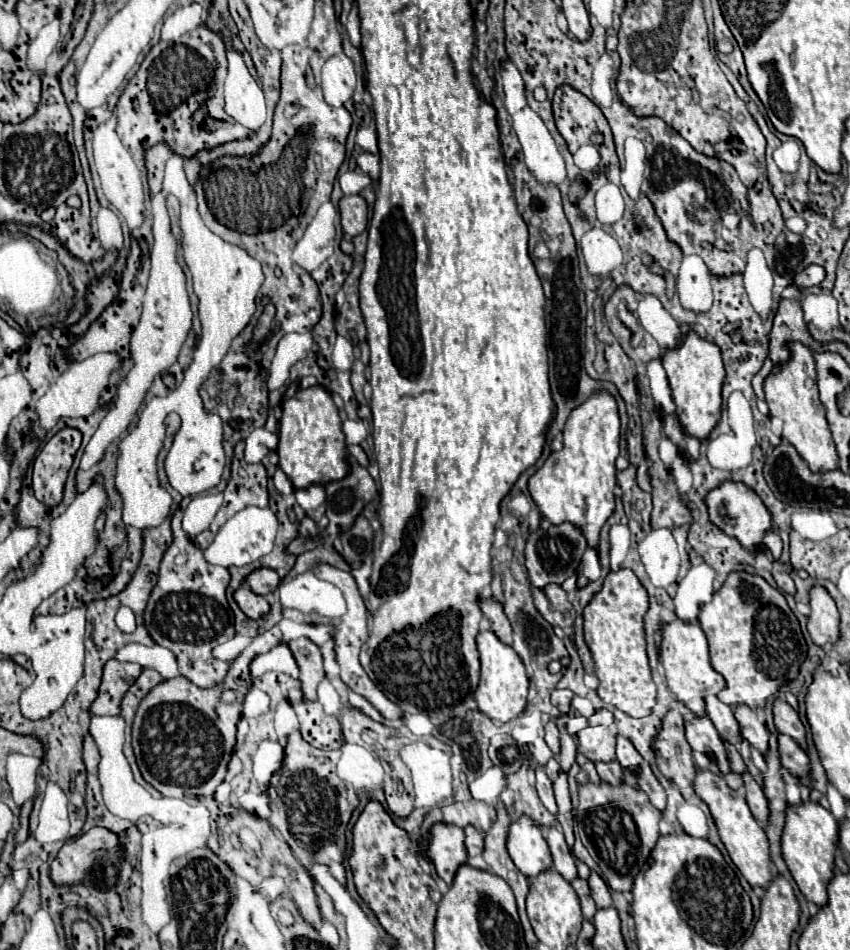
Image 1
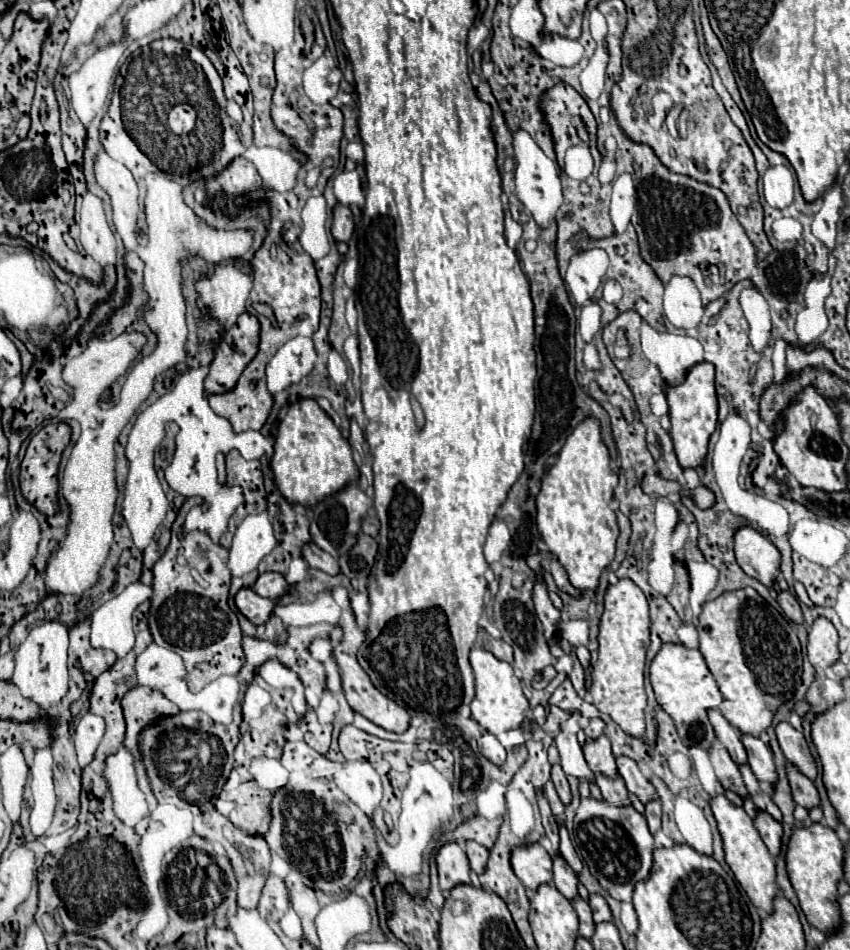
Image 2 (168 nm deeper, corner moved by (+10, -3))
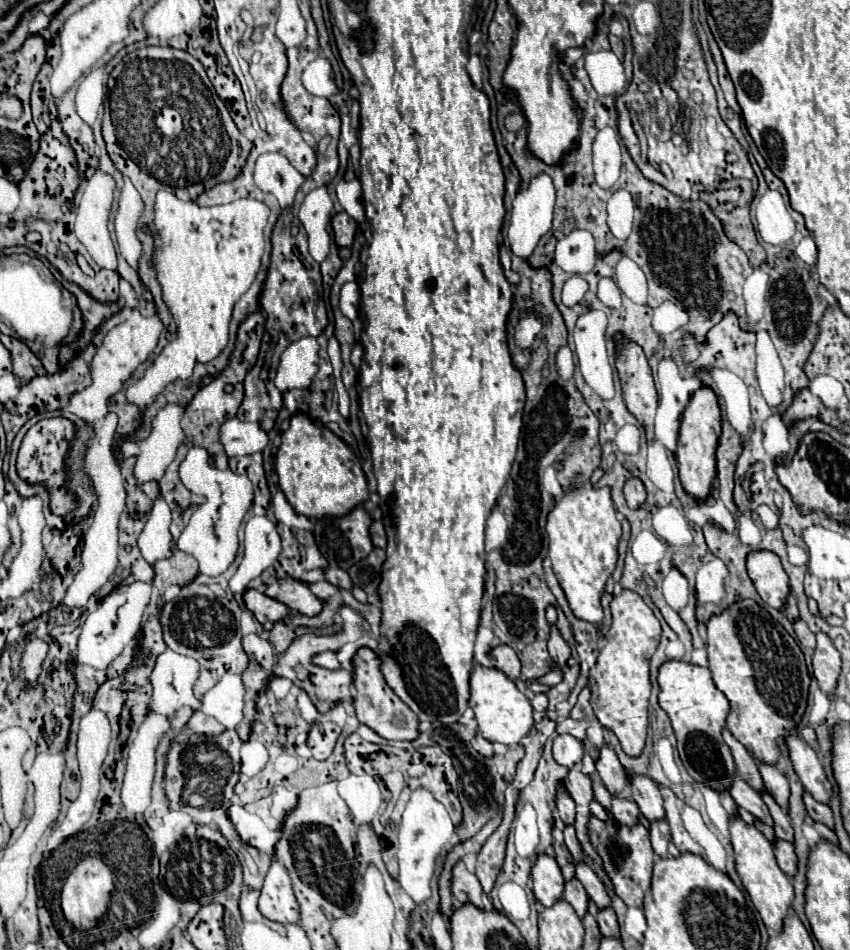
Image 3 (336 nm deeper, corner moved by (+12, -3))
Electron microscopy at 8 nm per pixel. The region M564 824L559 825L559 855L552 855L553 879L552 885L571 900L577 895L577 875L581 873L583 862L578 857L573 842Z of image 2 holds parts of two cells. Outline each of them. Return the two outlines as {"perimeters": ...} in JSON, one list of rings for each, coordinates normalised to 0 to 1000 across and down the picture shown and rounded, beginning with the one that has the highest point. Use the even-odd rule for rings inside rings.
{"perimeters":[[[[664,867],[658,868],[658,900],[666,905],[667,911],[672,912],[672,916],[675,916],[678,921],[681,921],[686,913],[686,907],[684,903],[680,902],[674,892],[672,881],[669,881],[666,873]]],[[[649,900],[651,908],[651,925],[649,932],[664,942],[665,945],[672,947],[679,942],[680,923],[672,912],[667,911],[666,905],[659,900]]]]}

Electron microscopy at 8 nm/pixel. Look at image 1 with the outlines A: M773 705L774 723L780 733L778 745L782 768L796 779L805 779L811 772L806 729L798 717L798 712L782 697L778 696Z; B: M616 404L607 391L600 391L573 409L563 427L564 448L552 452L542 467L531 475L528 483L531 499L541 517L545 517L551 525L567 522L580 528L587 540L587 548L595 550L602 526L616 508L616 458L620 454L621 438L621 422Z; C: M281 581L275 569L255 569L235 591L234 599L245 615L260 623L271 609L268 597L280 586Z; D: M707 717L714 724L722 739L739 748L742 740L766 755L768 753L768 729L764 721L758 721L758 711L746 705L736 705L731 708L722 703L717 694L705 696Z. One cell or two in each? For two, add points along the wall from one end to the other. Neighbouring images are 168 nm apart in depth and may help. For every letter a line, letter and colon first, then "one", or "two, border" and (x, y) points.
A: two, border (780, 734), (790, 736), (806, 752)
B: one
C: two, border (244, 584), (247, 584), (258, 594), (267, 597)
D: two, border (733, 708), (732, 711), (743, 739)

